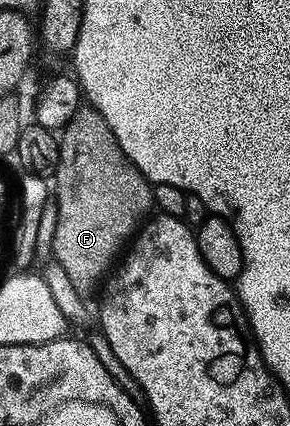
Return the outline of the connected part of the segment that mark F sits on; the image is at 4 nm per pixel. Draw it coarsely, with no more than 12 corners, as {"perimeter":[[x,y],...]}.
{"perimeter":[[92,105],[60,132],[51,255],[89,297],[154,188]]}

